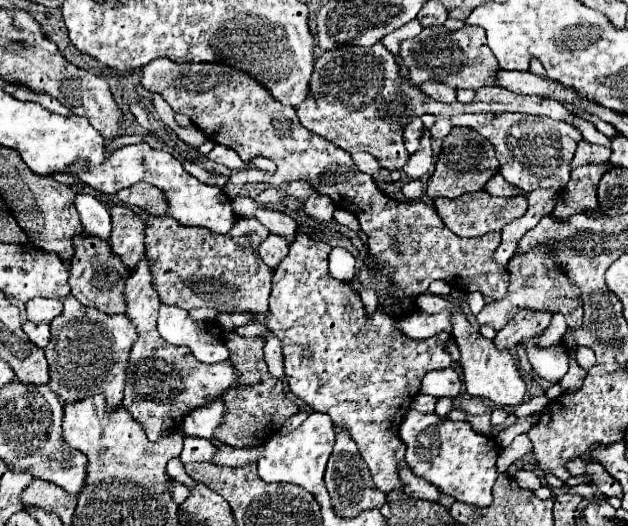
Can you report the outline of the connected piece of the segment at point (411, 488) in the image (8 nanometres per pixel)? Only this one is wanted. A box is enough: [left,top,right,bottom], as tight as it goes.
[400,466,444,502]

